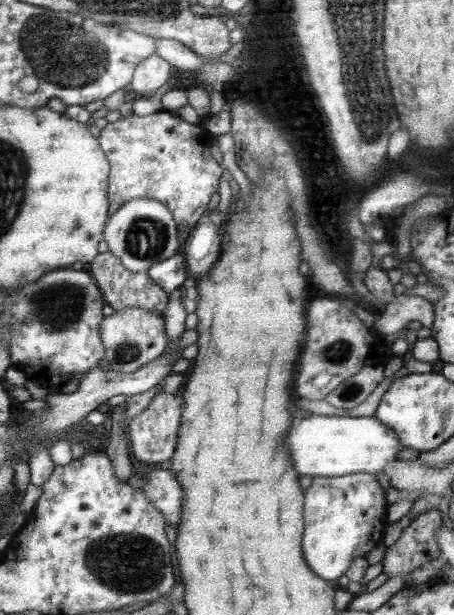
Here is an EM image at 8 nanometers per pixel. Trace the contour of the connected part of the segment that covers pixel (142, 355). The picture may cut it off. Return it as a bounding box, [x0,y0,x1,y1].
[100,308,166,373]

